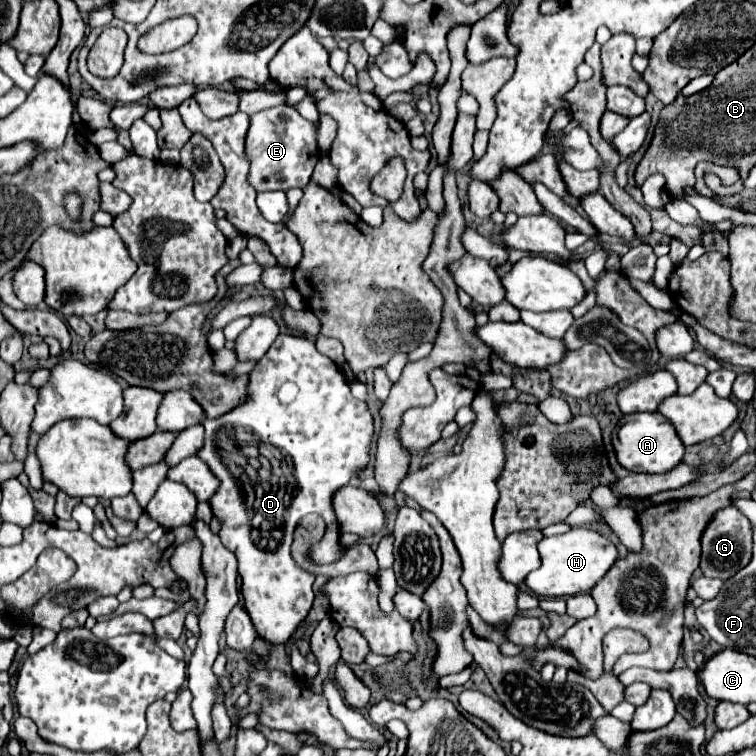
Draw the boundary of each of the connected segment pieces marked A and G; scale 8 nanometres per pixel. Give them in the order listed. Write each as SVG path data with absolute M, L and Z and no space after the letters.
M659 413L623 415L611 431L611 443L619 465L635 473L665 473L681 463L685 447L677 437L673 425Z
M723 507L713 515L709 521L709 527L705 527L701 535L701 573L705 577L717 577L717 579L731 579L737 571L741 571L751 561L751 525L743 513L739 513L735 507Z

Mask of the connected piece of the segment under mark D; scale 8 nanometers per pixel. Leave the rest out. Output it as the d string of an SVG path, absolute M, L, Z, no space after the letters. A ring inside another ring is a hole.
M279 335L277 341L273 343L273 347L265 353L263 359L259 359L259 361L255 363L253 371L249 373L249 387L247 387L247 395L245 395L243 403L239 403L237 407L233 407L233 411L221 415L221 417L217 417L217 419L205 419L203 425L205 425L205 443L203 443L203 447L201 447L201 453L197 453L197 457L205 459L205 463L209 463L209 469L213 471L213 475L217 475L217 479L221 479L221 487L217 489L217 495L213 495L213 499L209 499L209 505L211 505L213 515L215 515L215 517L219 519L219 523L221 523L221 529L219 529L221 543L223 543L229 551L233 551L235 557L237 557L237 563L239 563L237 571L239 571L239 577L241 577L241 581L243 581L243 585L241 585L241 595L243 595L245 611L249 613L249 617L251 617L251 621L253 621L257 633L259 633L265 641L269 641L269 643L285 643L285 641L289 639L289 635L293 633L293 629L295 629L295 627L305 619L305 615L311 611L313 597L315 597L315 595L313 595L313 581L315 581L316 576L305 573L303 569L299 569L299 567L293 563L293 559L291 559L293 527L295 527L295 525L299 523L299 519L305 517L307 513L319 513L319 515L325 519L325 523L327 523L325 535L327 535L327 537L337 537L337 535L339 535L339 529L337 529L337 515L335 515L335 511L333 511L333 491L339 491L343 485L347 485L349 479L351 479L351 473L353 473L357 467L367 465L367 461L369 461L369 453L367 453L367 451L369 451L369 441L371 441L371 435L373 435L373 419L371 419L371 413L369 413L369 409L365 407L363 401L359 401L359 399L355 399L355 397L351 395L351 391L349 391L349 387L347 387L347 381L345 381L345 377L341 375L339 367L337 367L329 357L321 355L321 353L315 349L315 343L313 343L311 339L307 339L307 337L295 337L295 335ZM227 427L243 427L243 429L249 429L249 431L253 431L263 443L269 443L269 445L277 447L277 449L285 455L285 459L281 459L279 471L257 467L257 469L255 469L257 475L247 475L245 471L241 473L239 467L233 467L231 461L227 461L227 455L225 455L225 431L227 431Z

